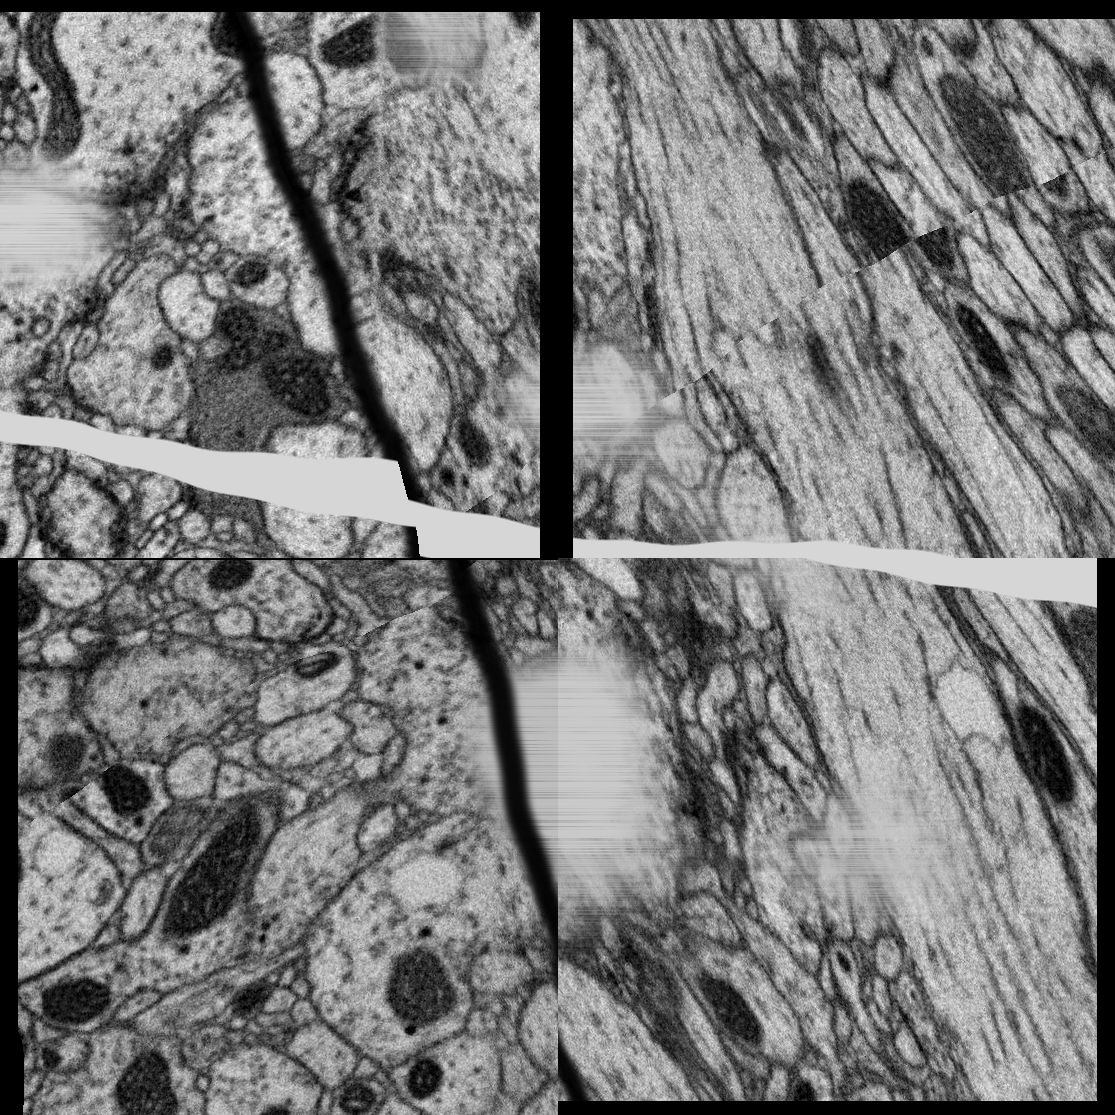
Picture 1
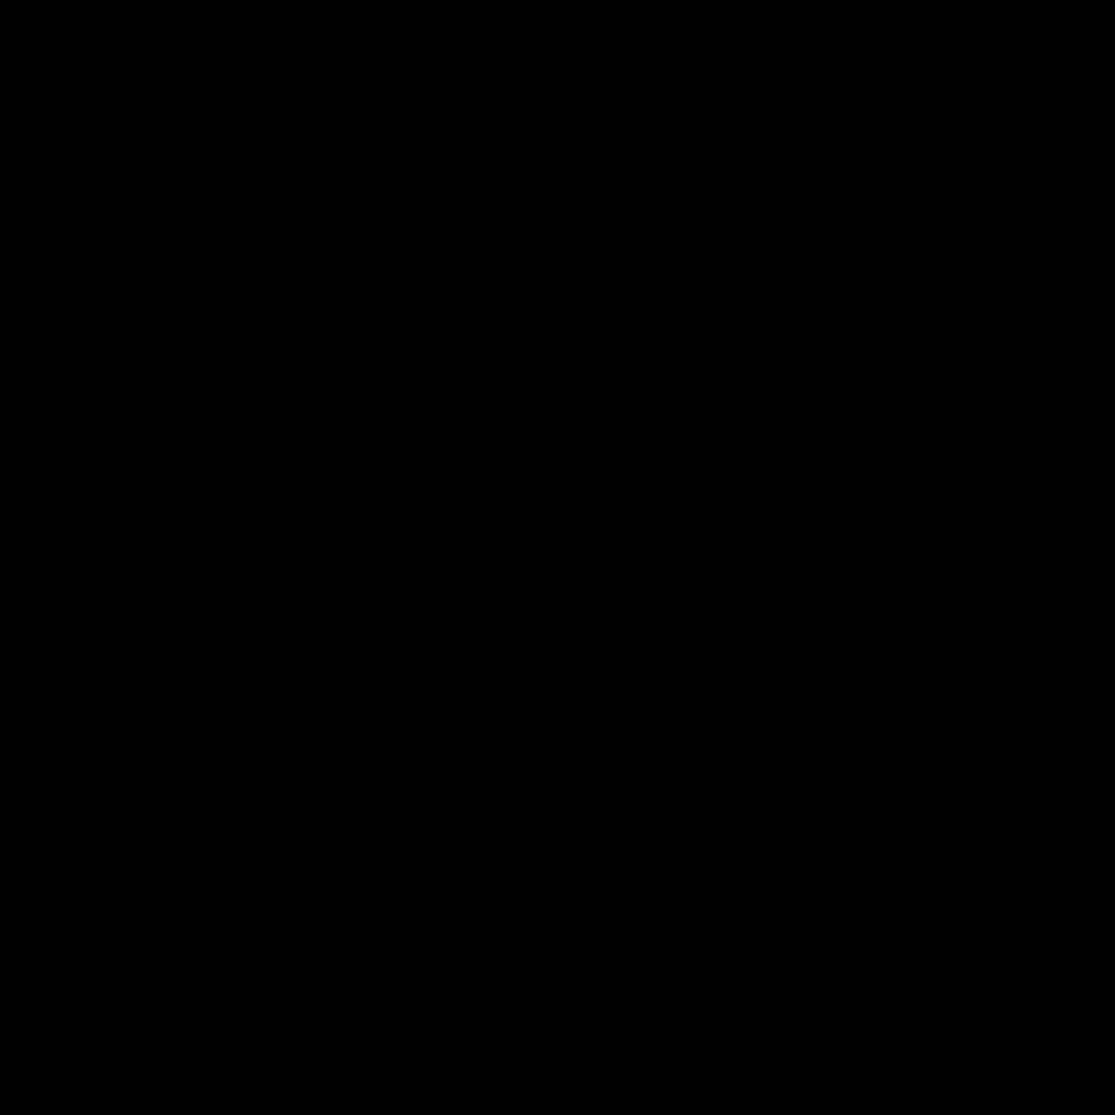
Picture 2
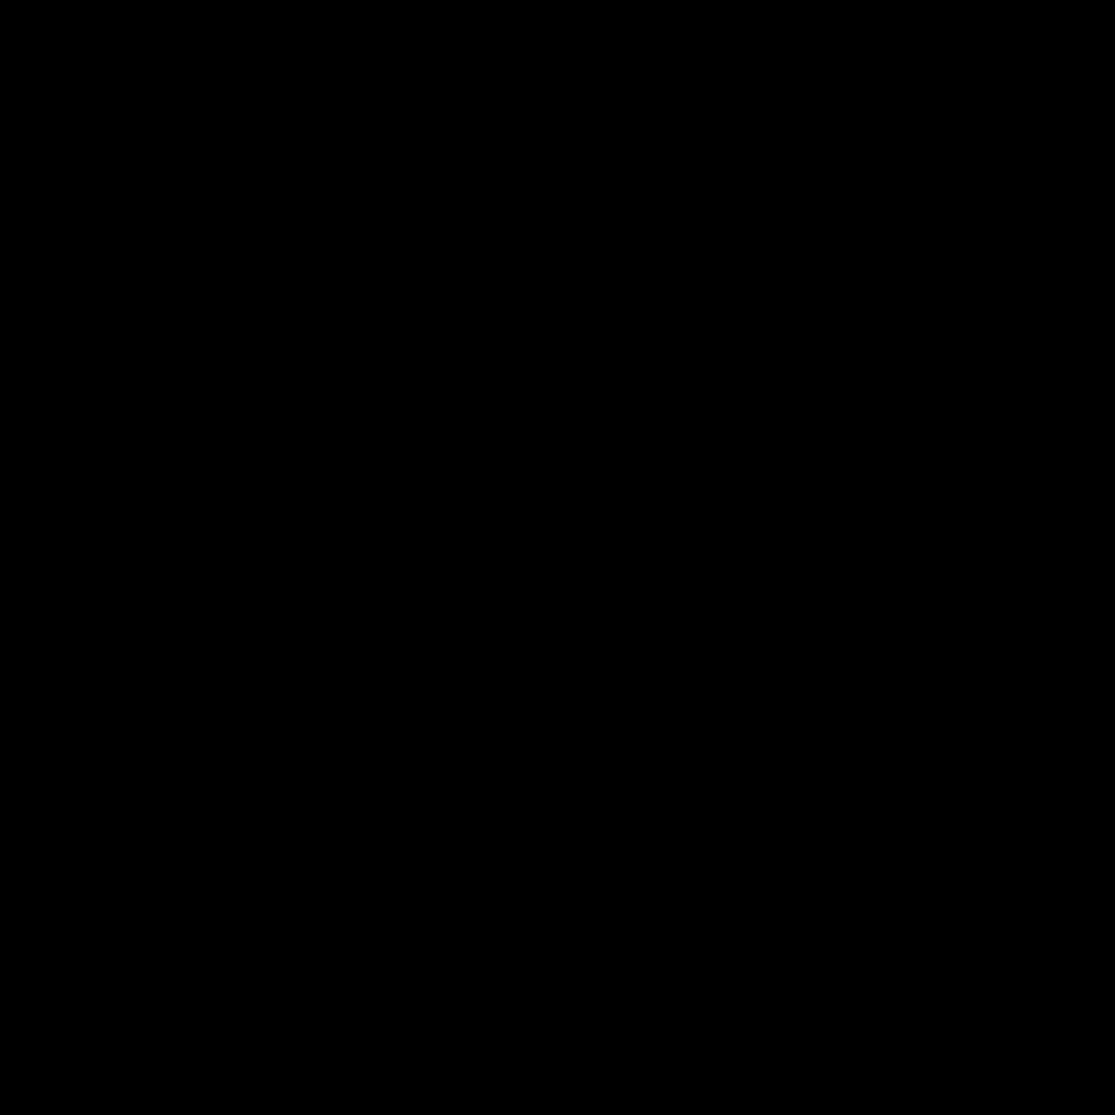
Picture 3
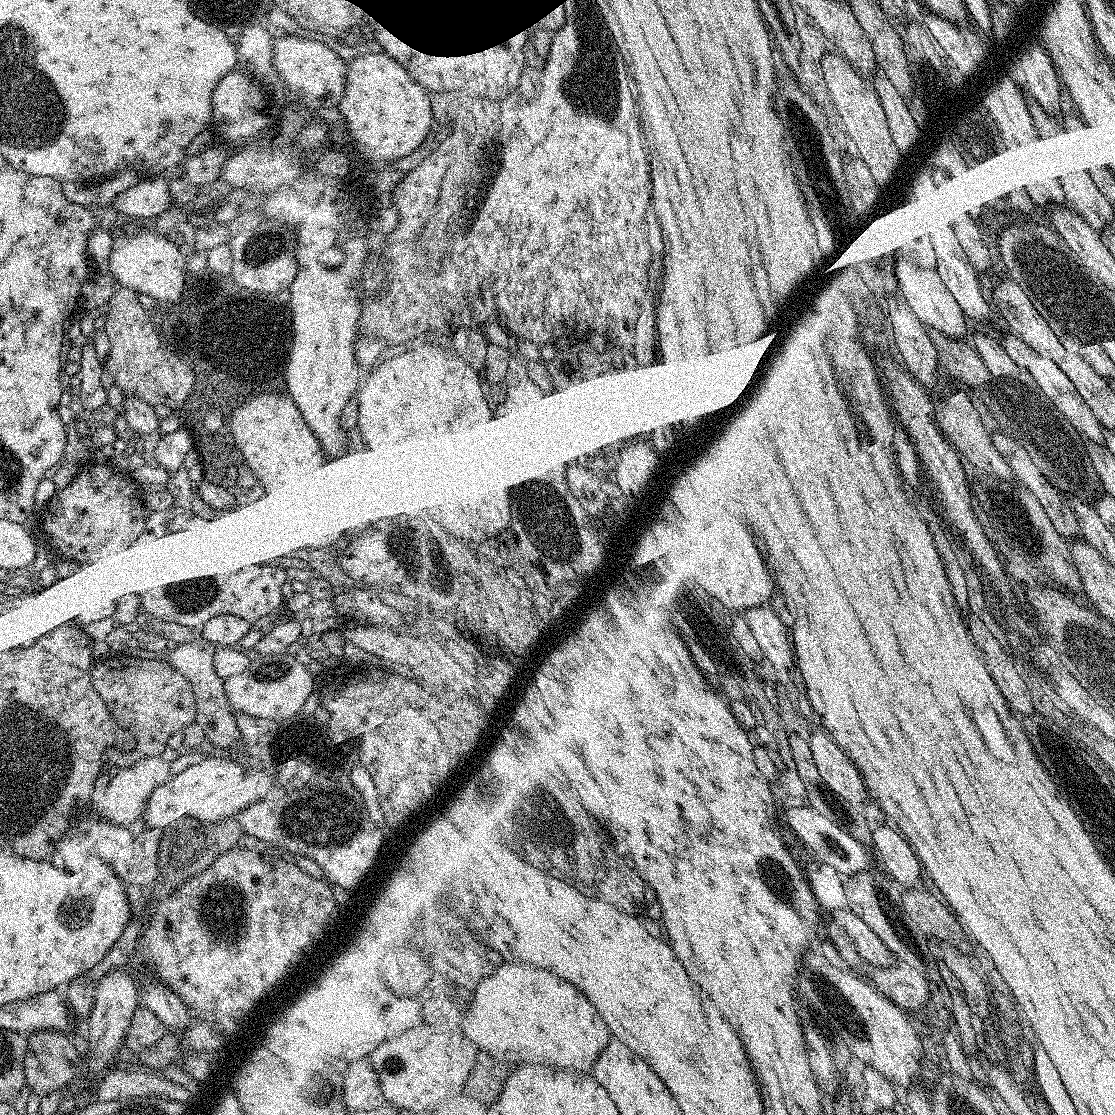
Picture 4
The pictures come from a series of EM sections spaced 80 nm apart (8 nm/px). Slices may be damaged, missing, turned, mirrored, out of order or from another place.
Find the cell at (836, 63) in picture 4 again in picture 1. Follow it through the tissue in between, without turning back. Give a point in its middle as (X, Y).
(843, 91)

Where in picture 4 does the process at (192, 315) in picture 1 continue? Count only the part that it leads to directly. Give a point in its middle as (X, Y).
(153, 265)

